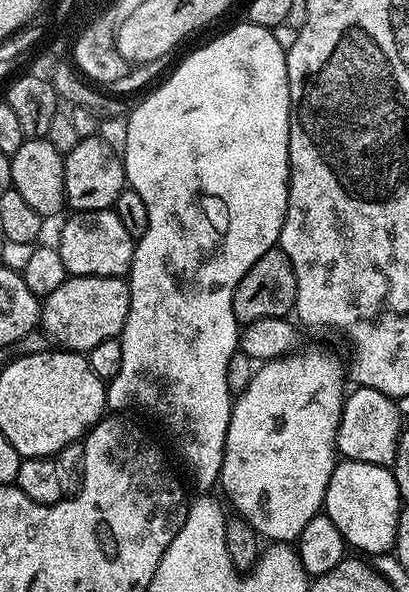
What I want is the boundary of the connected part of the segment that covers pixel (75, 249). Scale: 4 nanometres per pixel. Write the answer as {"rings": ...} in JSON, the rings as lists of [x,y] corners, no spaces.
{"rings":[[[115,209],[76,212],[68,217],[72,218],[66,219],[64,227],[60,230],[58,249],[71,277],[114,276],[124,278],[131,271],[136,244],[130,232],[126,232],[122,220],[118,220]]]}

